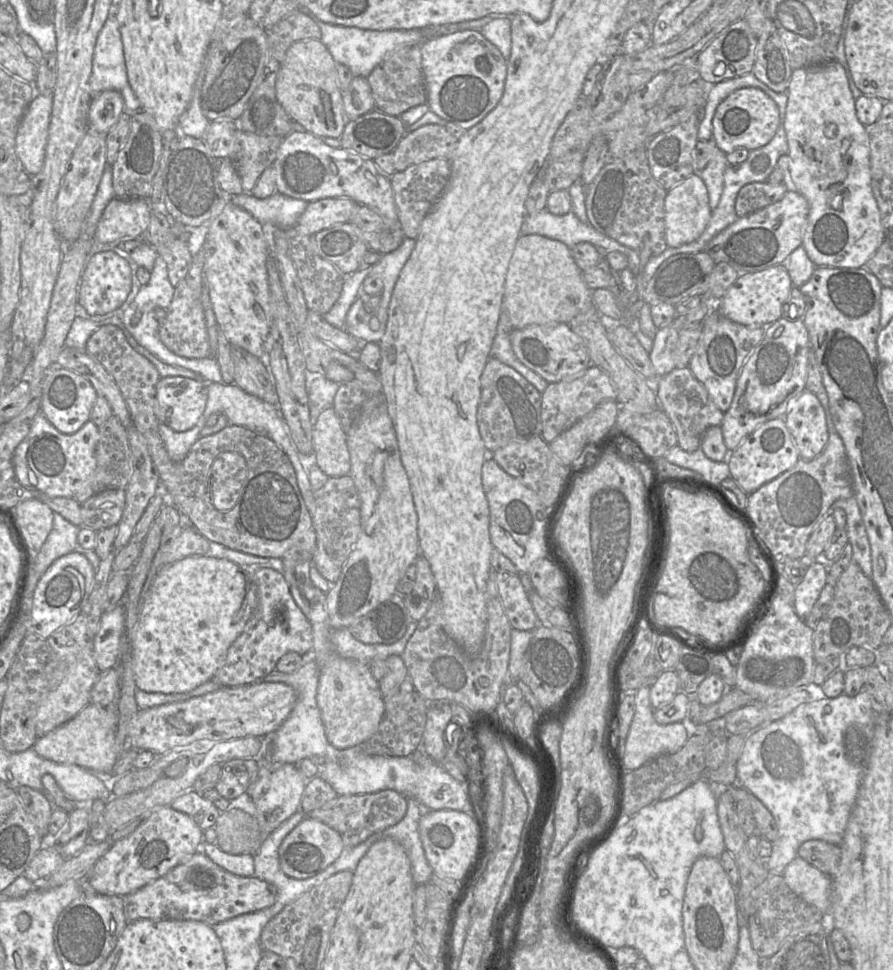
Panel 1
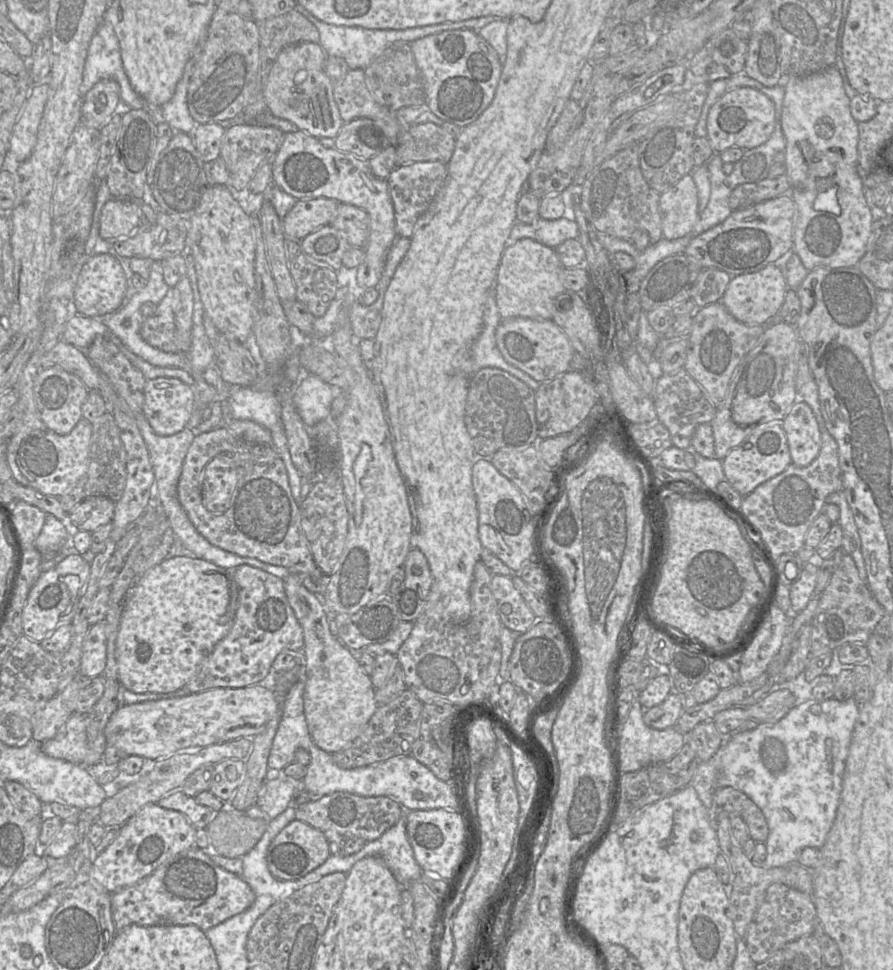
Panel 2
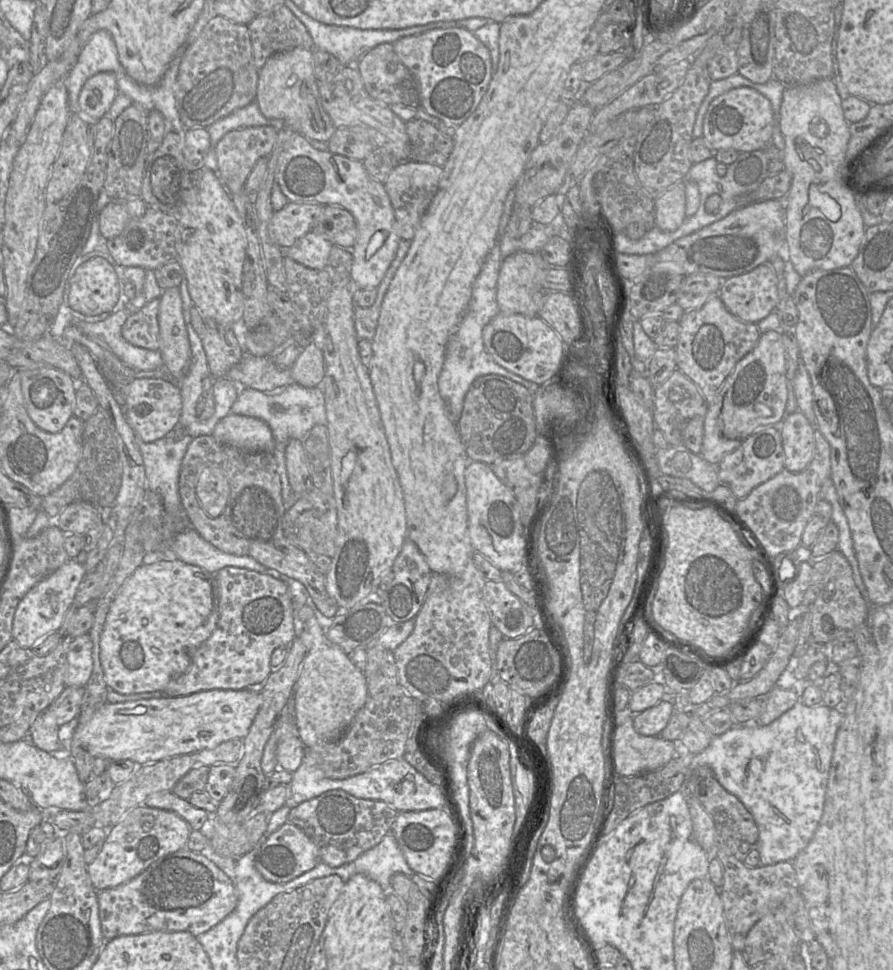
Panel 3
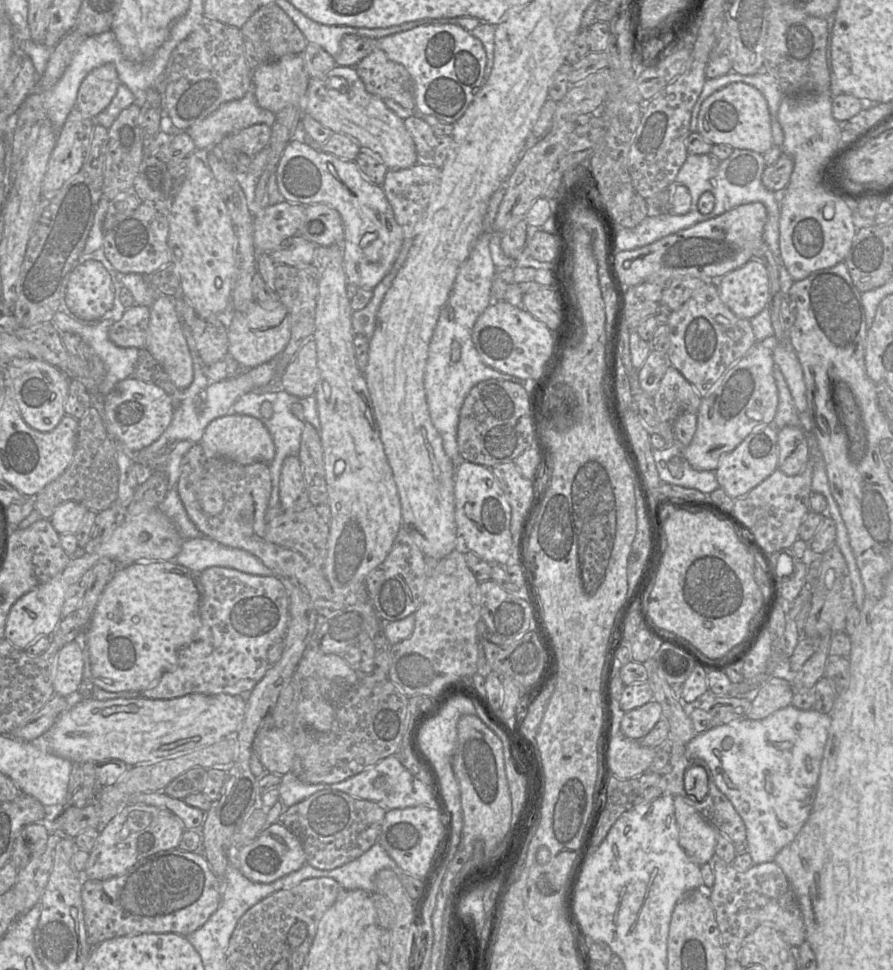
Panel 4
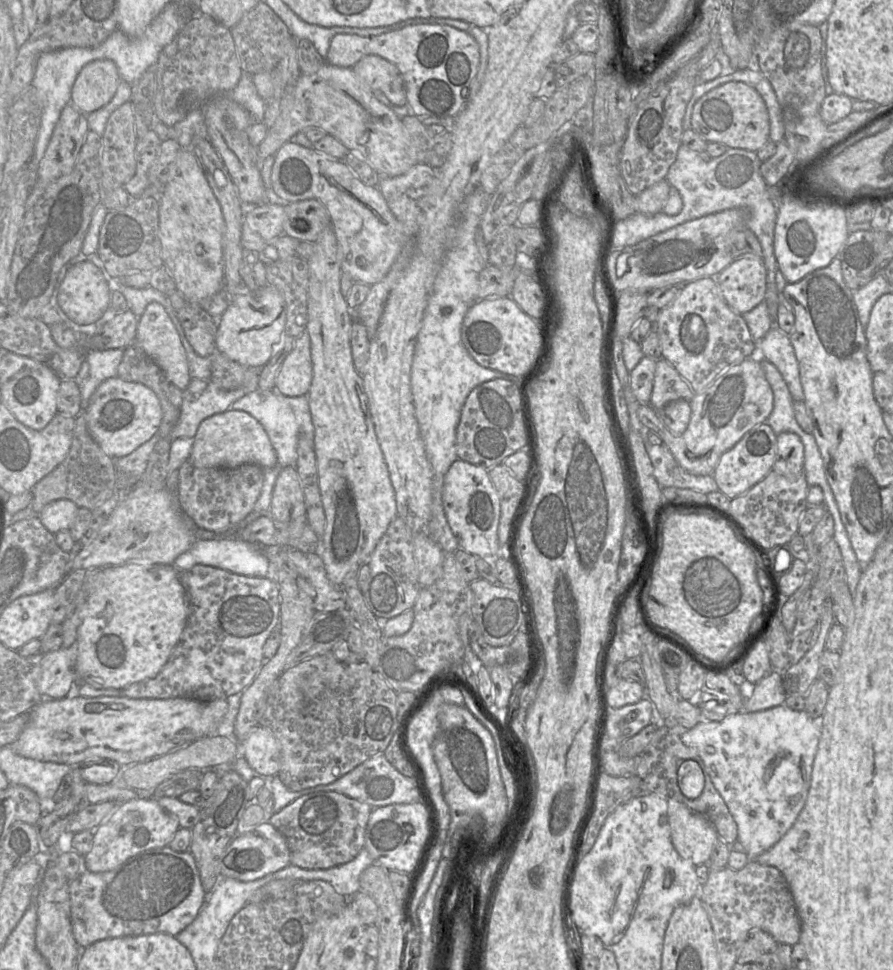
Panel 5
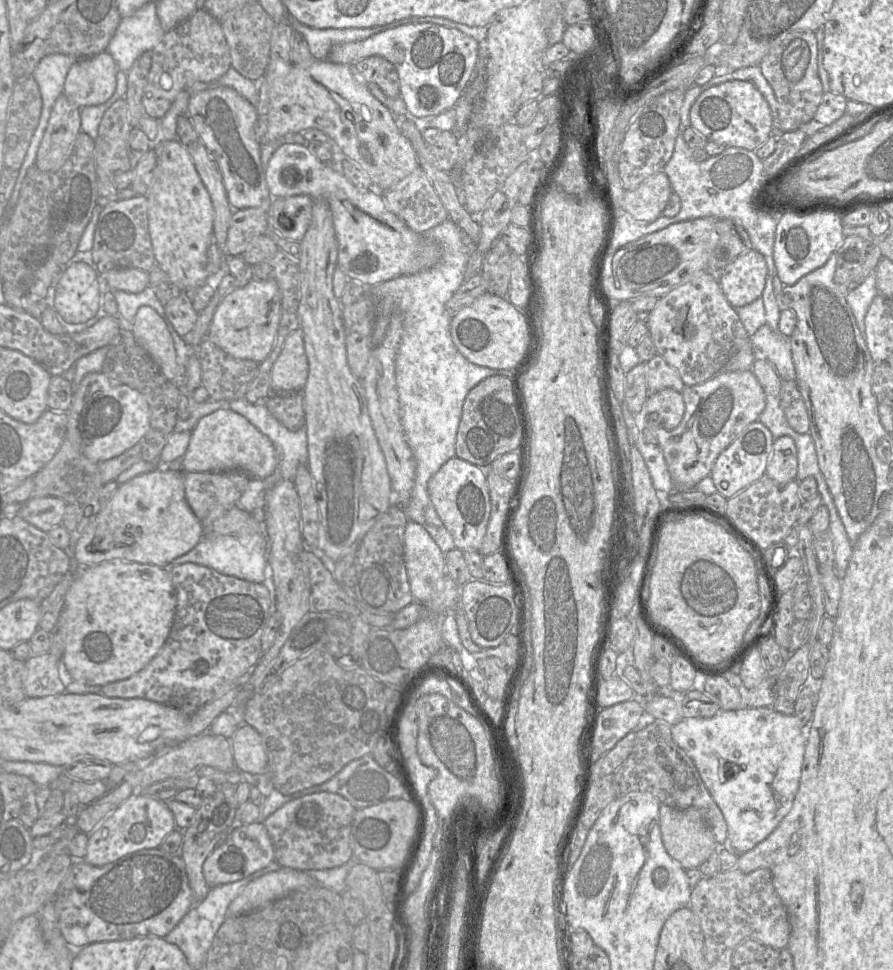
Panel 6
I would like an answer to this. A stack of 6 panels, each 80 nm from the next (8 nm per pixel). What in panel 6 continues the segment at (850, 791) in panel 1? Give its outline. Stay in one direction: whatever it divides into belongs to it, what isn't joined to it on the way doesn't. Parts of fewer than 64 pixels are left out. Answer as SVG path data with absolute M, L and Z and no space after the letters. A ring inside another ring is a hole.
M772 707L721 709L709 718L687 717L672 725L672 737L693 760L727 824L727 844L737 854L769 836L790 811L797 794L807 744L807 724Z

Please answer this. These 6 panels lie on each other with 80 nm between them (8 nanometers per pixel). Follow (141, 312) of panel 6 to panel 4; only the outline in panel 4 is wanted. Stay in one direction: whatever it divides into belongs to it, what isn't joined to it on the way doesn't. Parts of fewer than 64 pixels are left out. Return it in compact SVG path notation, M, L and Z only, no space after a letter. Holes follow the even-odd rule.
M158 295L150 308L150 321L145 347L164 368L170 380L180 389L193 381L193 358L188 348L176 310L176 297Z

